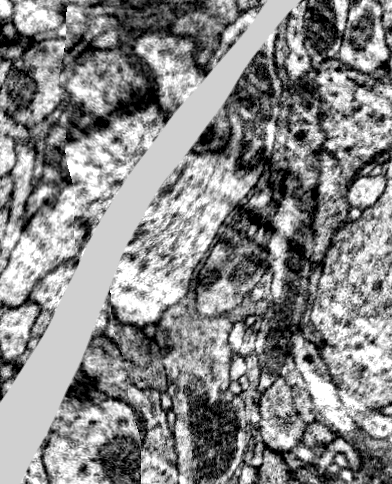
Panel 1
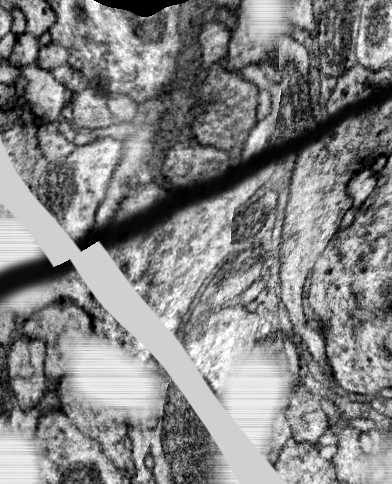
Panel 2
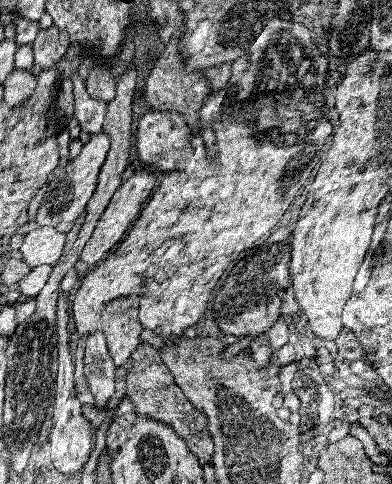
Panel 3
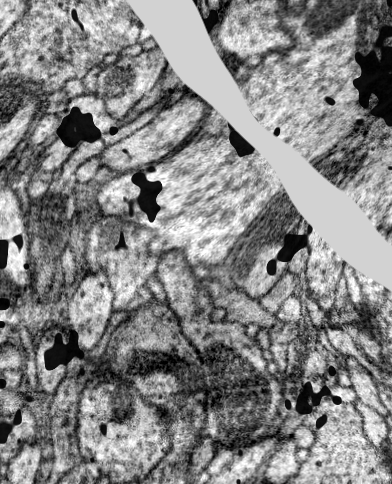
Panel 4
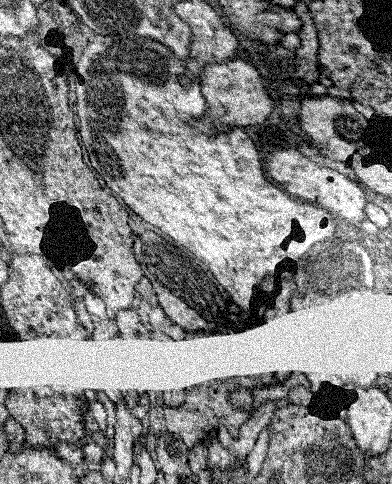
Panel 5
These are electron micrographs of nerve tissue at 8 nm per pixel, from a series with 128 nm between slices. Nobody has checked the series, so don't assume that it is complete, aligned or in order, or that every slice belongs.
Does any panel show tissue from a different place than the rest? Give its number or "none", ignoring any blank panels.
none

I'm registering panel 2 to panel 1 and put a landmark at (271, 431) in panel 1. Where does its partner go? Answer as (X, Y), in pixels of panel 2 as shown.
(296, 430)

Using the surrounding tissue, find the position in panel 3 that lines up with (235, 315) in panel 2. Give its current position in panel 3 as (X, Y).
(265, 348)

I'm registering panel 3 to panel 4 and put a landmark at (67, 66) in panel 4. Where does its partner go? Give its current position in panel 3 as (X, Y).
(0, 218)

